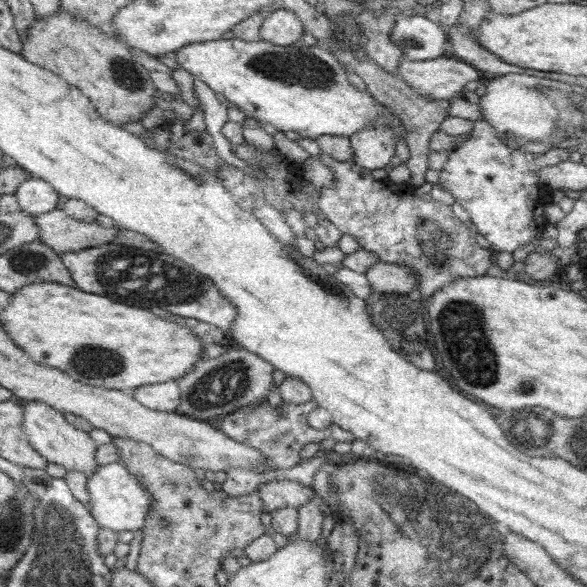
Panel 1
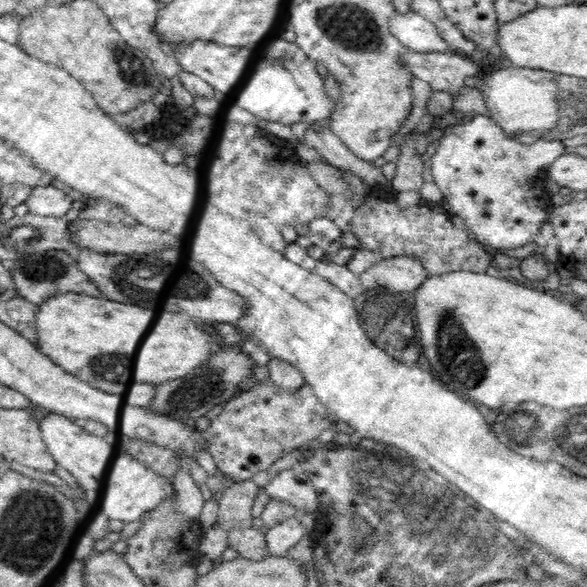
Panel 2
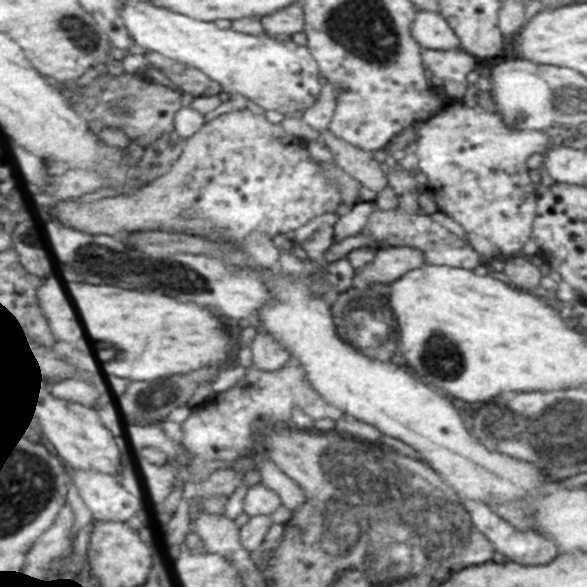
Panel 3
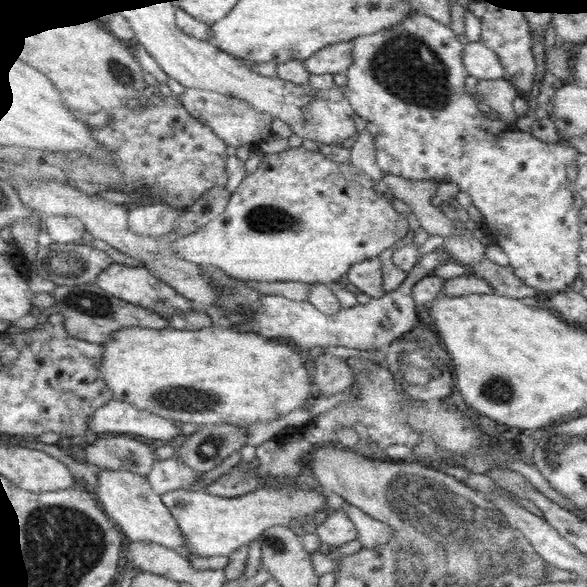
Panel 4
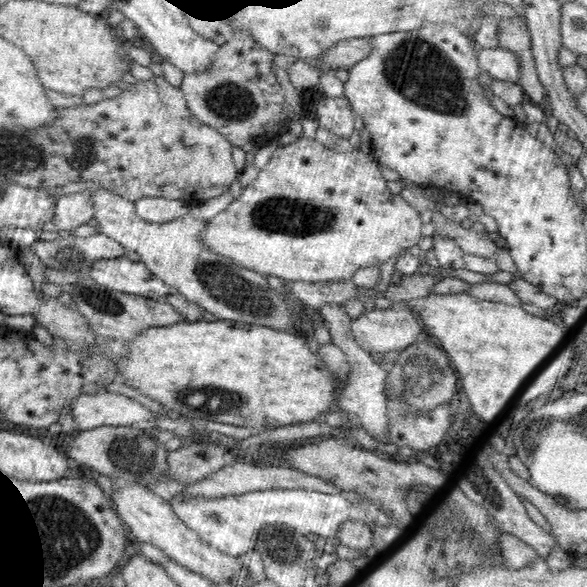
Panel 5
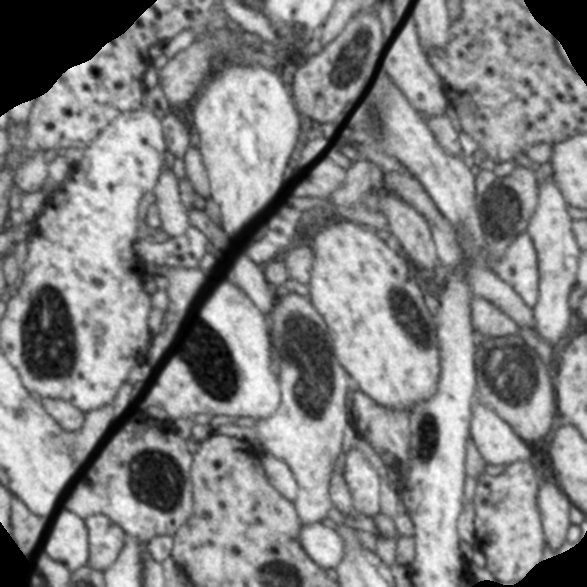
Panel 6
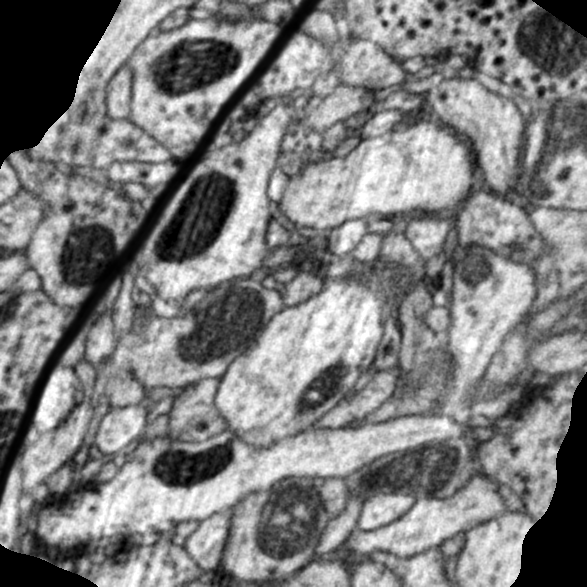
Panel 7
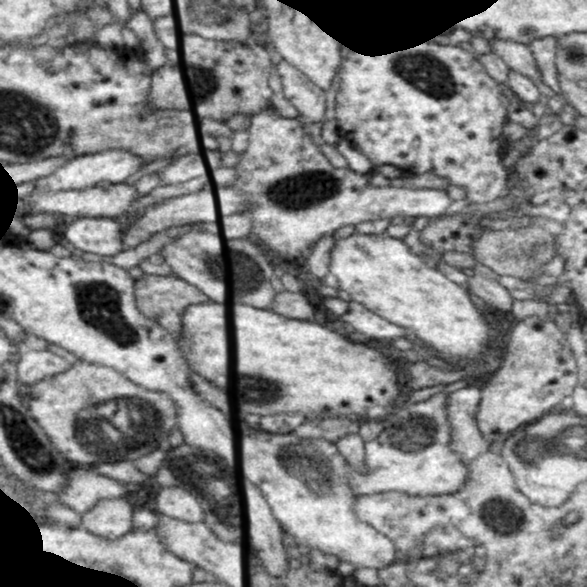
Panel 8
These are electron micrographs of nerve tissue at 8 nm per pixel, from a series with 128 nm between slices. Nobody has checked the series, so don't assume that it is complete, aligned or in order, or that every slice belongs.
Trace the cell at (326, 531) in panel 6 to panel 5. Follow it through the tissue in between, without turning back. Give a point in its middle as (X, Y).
(71, 211)

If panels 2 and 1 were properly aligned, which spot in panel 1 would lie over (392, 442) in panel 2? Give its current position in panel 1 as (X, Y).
(398, 445)

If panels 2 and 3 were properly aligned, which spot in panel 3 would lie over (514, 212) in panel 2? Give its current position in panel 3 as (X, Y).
(503, 207)

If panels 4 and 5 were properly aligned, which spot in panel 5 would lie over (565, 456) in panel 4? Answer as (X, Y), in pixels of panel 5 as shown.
(544, 439)

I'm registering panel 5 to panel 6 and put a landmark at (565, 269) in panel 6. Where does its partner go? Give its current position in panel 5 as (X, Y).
(192, 562)

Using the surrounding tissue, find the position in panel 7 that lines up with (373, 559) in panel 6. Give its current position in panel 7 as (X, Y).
(60, 462)

